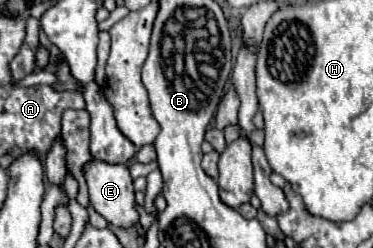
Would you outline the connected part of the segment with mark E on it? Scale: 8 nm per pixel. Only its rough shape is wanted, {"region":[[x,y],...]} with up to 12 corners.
{"region":[[92,159],[84,177],[92,207],[134,227],[134,187],[124,163]]}

